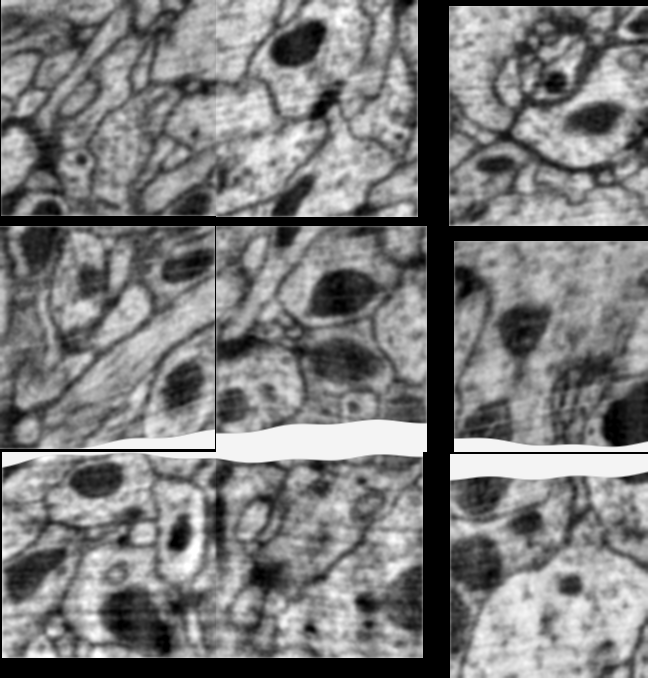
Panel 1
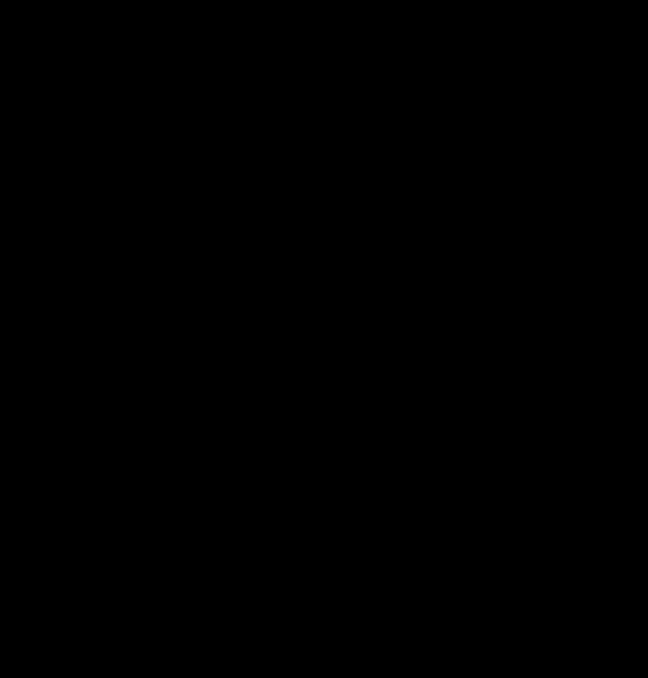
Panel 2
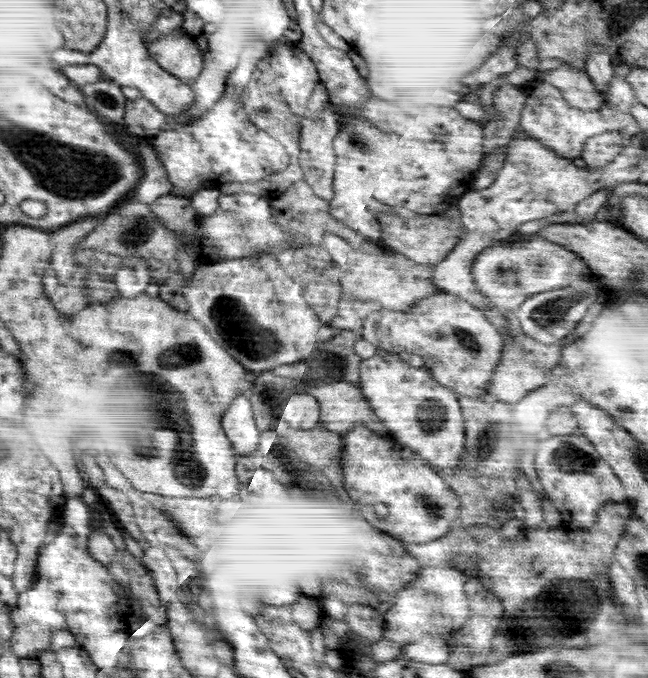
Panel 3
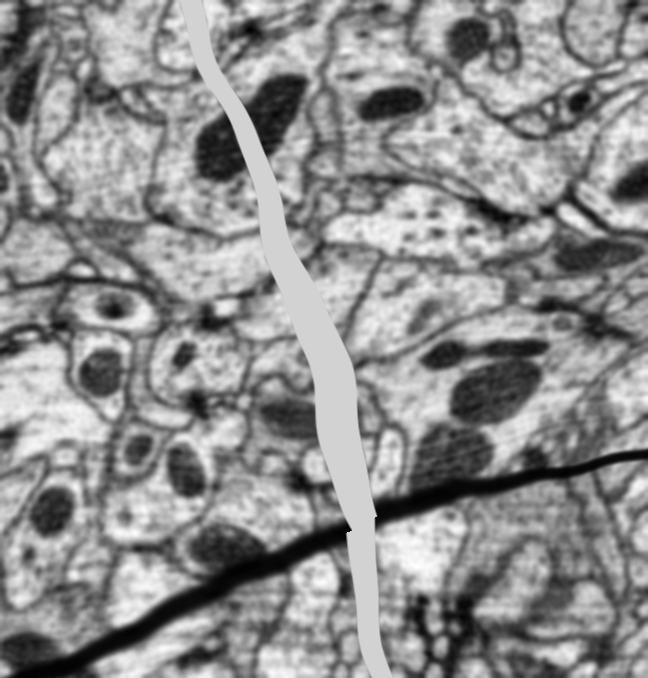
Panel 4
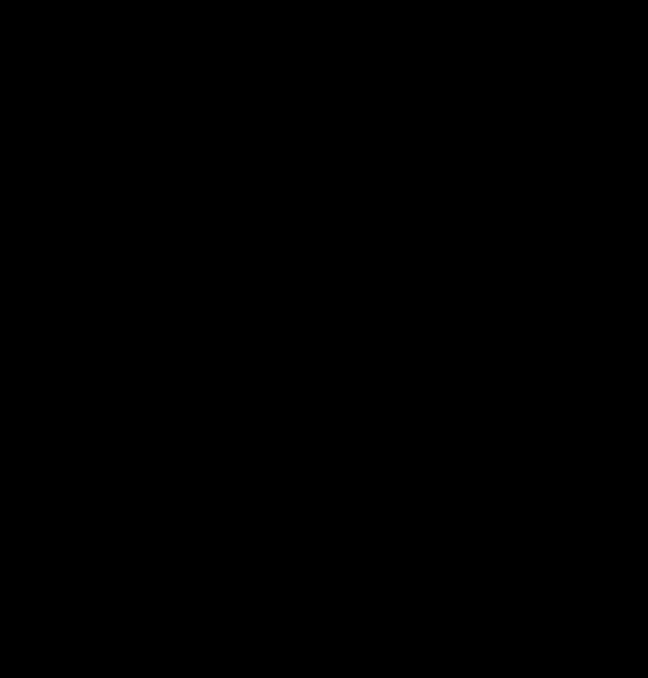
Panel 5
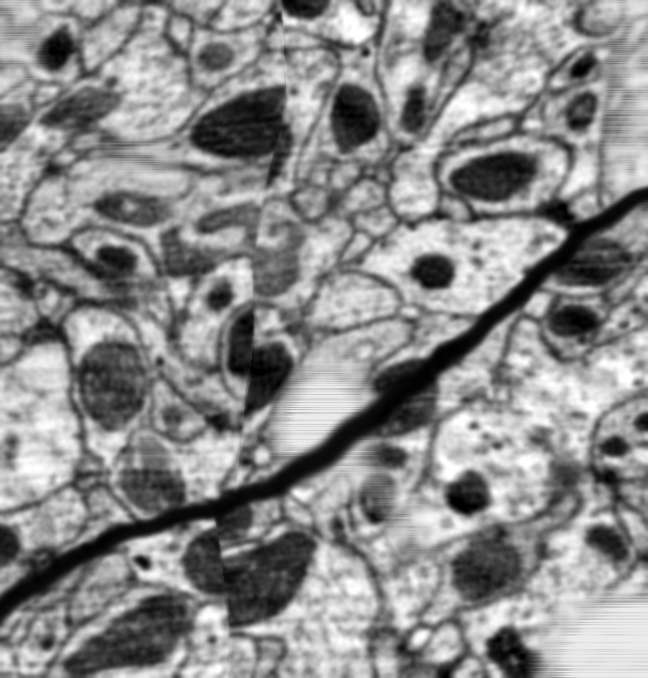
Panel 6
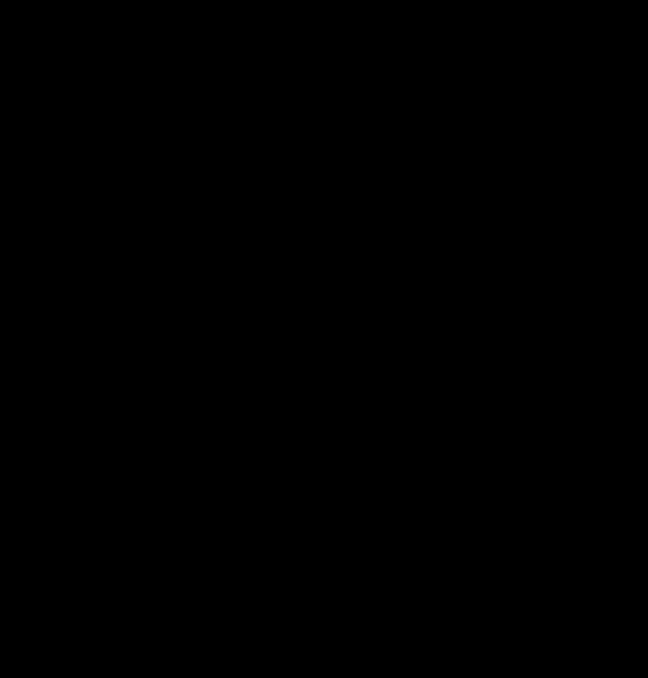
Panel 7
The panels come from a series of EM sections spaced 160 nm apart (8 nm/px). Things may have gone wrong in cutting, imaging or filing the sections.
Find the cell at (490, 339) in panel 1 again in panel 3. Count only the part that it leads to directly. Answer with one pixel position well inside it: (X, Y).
(159, 395)

